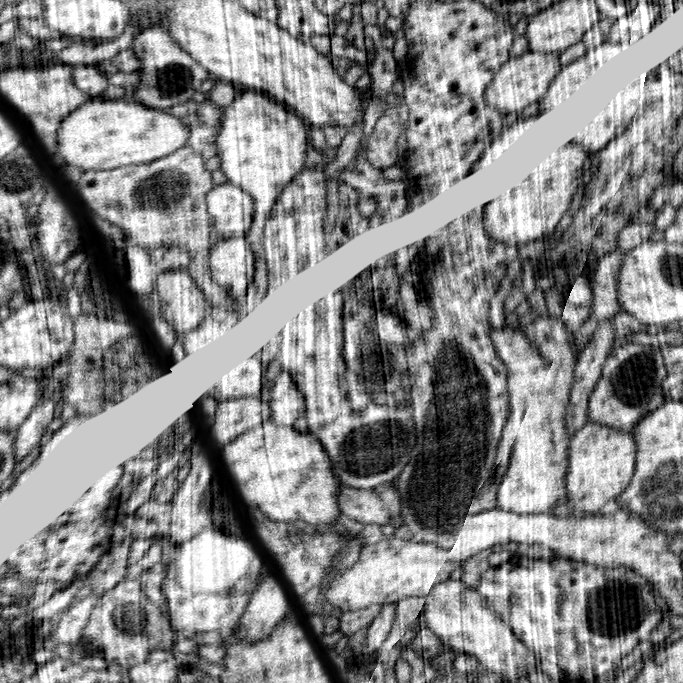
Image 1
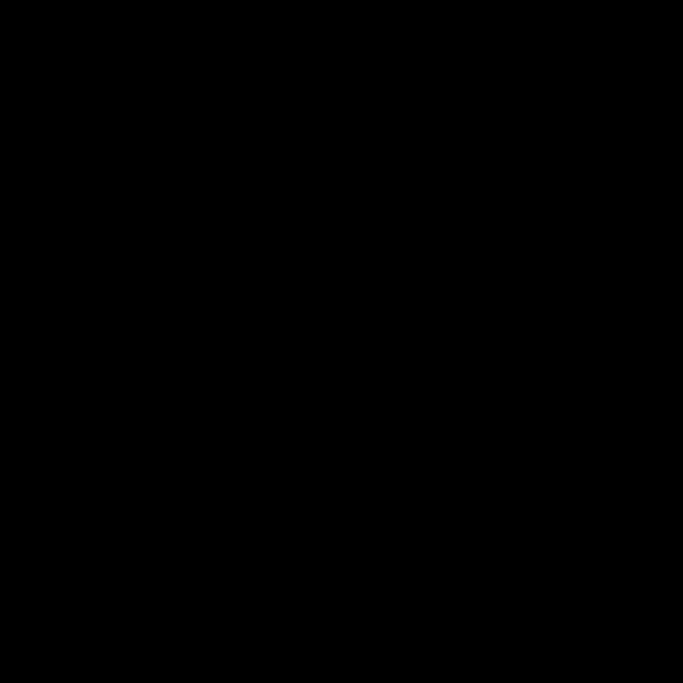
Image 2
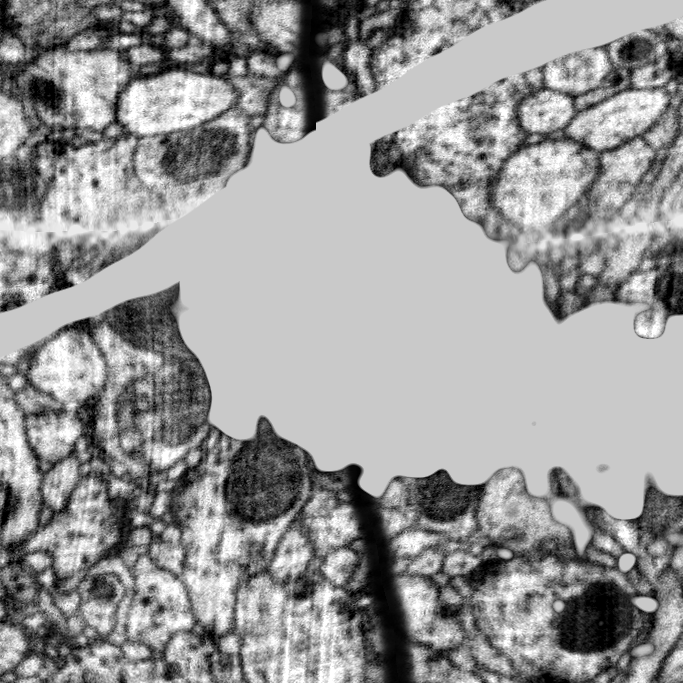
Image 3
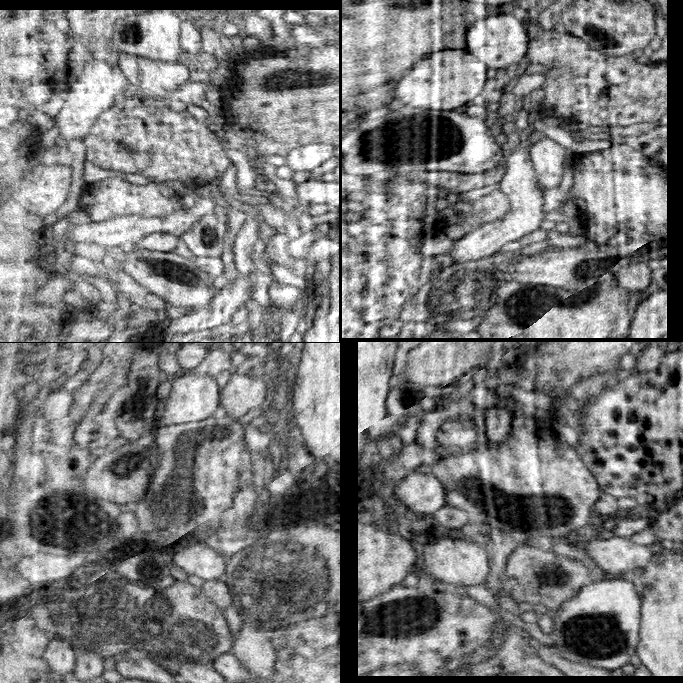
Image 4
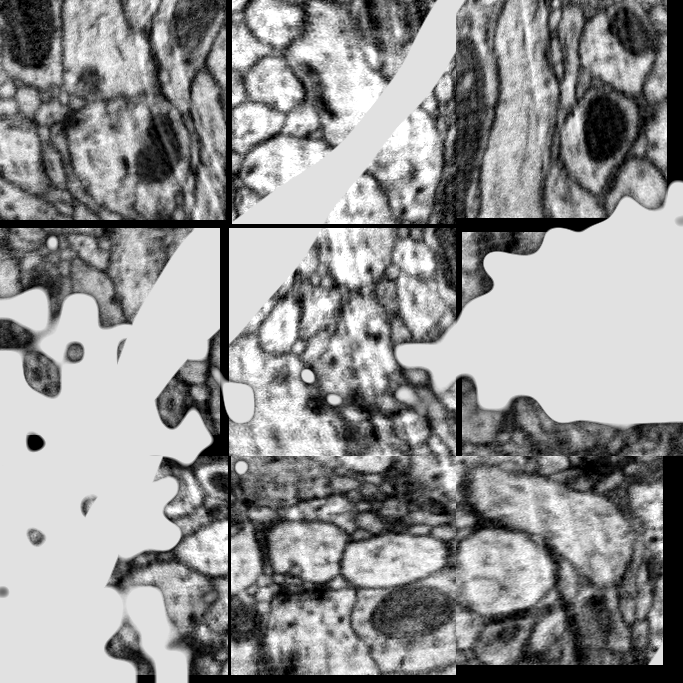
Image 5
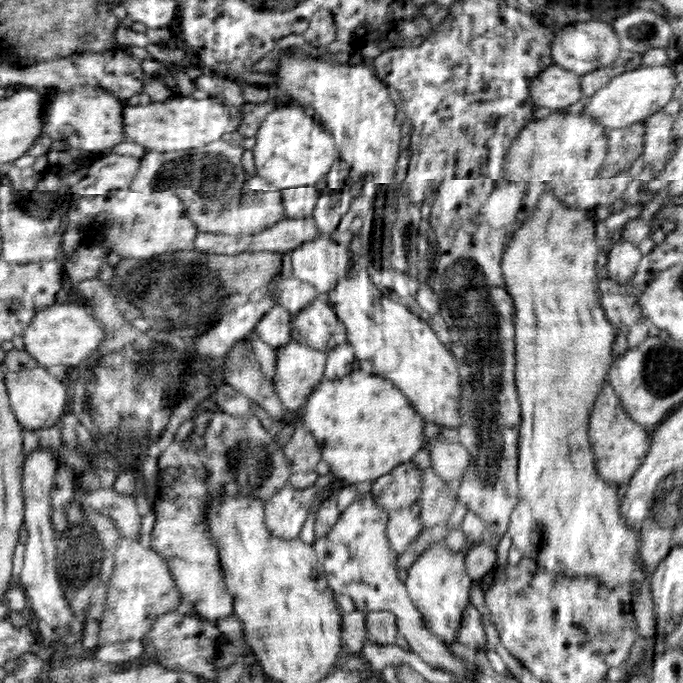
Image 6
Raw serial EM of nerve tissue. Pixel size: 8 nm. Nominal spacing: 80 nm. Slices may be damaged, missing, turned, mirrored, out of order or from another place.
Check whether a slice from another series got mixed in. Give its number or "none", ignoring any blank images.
4

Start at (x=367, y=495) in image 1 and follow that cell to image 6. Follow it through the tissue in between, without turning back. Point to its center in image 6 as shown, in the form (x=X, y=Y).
(x=452, y=461)

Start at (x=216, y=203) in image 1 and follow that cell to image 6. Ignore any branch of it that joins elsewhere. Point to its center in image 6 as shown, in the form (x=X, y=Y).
(x=300, y=198)

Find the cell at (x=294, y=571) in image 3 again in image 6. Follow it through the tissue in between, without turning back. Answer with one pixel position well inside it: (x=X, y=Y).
(x=286, y=512)

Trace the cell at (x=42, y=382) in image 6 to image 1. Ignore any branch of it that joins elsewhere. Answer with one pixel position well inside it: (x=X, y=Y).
(x=10, y=404)

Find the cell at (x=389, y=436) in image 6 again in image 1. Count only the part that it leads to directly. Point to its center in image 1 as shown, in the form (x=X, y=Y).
(x=284, y=474)

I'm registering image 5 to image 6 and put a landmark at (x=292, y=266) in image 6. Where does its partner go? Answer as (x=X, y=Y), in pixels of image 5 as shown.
(x=251, y=26)

